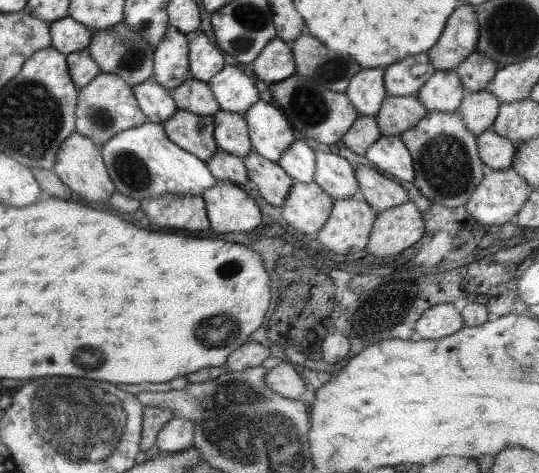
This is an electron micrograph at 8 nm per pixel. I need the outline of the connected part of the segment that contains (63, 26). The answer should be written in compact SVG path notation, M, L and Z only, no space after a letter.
M71 17L48 23L50 46L63 55L87 50L93 31Z

